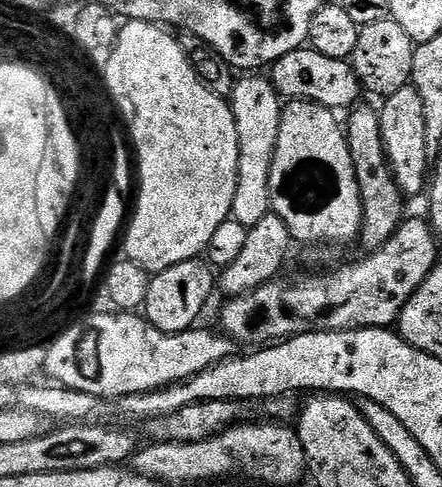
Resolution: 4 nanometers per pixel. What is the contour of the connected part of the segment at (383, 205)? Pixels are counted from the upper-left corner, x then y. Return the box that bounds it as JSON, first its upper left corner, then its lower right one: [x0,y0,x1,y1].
[344,108,403,251]

